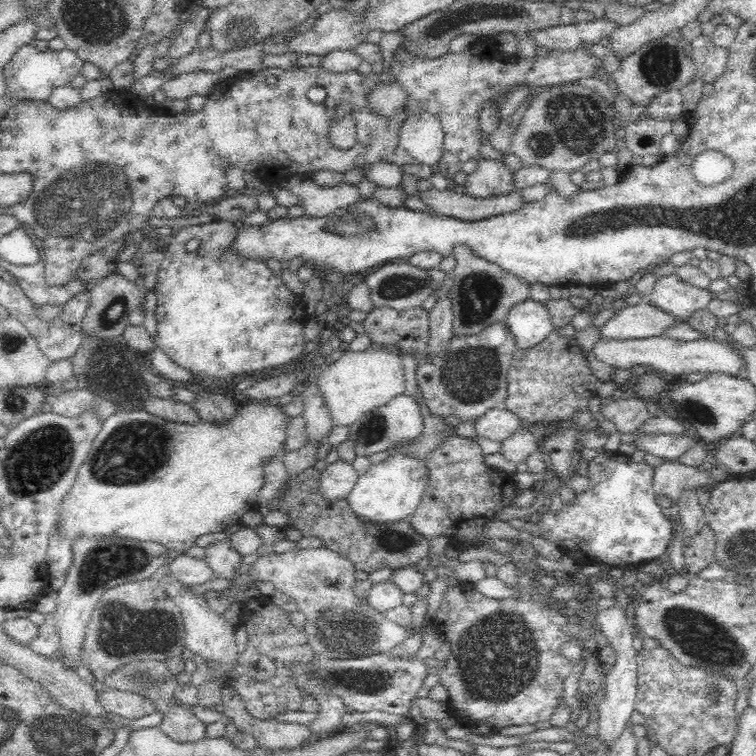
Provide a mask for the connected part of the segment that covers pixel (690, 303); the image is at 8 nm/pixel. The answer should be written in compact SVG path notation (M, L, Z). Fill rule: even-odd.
M672 273L662 275L644 300L658 311L674 317L674 320L686 322L697 310L706 309L712 296L709 289L692 286Z

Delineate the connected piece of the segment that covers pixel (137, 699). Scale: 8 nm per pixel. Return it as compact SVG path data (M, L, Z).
M105 681L103 683L104 690L102 692L96 691L96 699L106 714L132 721L157 711L155 700L139 692L110 688L105 685Z

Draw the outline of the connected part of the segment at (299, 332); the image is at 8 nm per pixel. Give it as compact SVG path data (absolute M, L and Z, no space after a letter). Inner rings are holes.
M216 217L216 219L207 224L196 224L196 226L186 226L186 228L176 229L161 245L164 258L162 258L162 262L158 268L156 283L153 289L157 298L157 309L155 310L157 333L155 335L155 343L176 365L191 370L195 375L200 377L199 379L208 378L215 382L222 379L224 382L229 383L231 382L232 376L241 376L244 373L250 374L250 372L263 368L293 366L305 358L304 348L306 348L307 342L306 336L304 335L304 326L312 318L312 315L307 311L307 305L303 301L303 295L298 296L294 290L290 290L284 284L284 280L268 268L265 263L266 260L259 256L253 256L253 254L243 256L239 252L240 249L236 247L236 244L238 244L238 234L240 234L240 231L236 228L234 221L222 220ZM193 237L201 241L201 246L196 252L188 252L185 250L185 243Z

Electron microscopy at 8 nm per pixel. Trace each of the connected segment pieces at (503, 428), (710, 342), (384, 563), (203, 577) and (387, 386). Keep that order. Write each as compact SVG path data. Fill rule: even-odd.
M505 405L494 406L475 420L477 436L502 442L522 426L521 418Z
M646 336L646 338L634 338L630 340L598 341L593 346L596 358L614 369L632 368L635 364L645 365L646 368L660 370L664 375L688 375L701 371L706 373L721 373L737 377L739 369L744 365L744 360L727 344L714 339L676 340L662 336Z
M313 466L304 468L302 472L296 472L287 479L287 482L279 497L276 499L276 510L288 514L287 527L294 527L302 532L302 536L314 536L322 540L322 544L328 548L334 549L346 557L355 570L372 573L378 569L402 569L410 565L415 565L420 558L428 554L428 541L420 536L406 520L392 520L392 522L374 522L366 520L353 513L346 496L342 498L326 498L320 490L321 472Z
M180 552L174 560L164 562L167 570L184 586L204 585L214 579L208 563L202 558Z
M375 343L364 350L352 350L344 346L344 352L338 360L325 364L316 372L314 378L326 397L333 426L351 426L360 415L388 404L392 398L405 392L401 357L392 347Z

